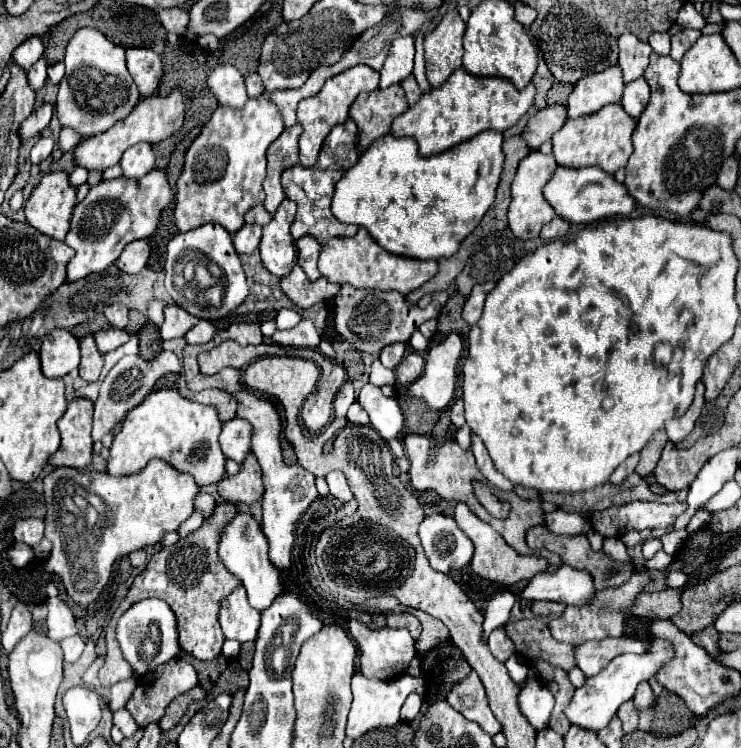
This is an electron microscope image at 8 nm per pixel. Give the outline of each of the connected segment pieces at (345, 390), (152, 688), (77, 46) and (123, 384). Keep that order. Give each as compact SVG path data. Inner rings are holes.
M347 381L347 383L339 389L339 393L337 393L337 397L335 397L335 415L337 415L337 417L345 415L347 409L349 409L349 405L351 405L355 399L357 399L357 397L355 397L353 383Z
M173 659L173 661L169 661L169 663L163 663L163 665L157 667L155 671L151 671L151 677L149 677L149 673L143 675L143 677L139 677L137 689L133 691L133 695L131 695L131 699L127 701L125 709L131 713L131 717L135 719L135 723L137 723L139 727L145 727L147 723L157 723L157 721L163 717L165 707L167 707L177 695L189 691L189 689L195 687L197 683L199 683L199 679L197 679L197 671L193 669L193 665L189 665L189 663L183 661L183 659Z
M89 27L79 29L67 45L65 65L67 73L59 83L55 105L63 127L71 127L87 139L125 119L137 105L139 91L125 65L125 49L111 43L101 31Z
M161 351L153 361L145 361L139 355L123 357L101 383L101 391L93 415L93 441L101 441L105 433L113 431L125 419L125 415L151 393L155 381L167 373L175 373L175 375L181 373L181 359L173 351Z

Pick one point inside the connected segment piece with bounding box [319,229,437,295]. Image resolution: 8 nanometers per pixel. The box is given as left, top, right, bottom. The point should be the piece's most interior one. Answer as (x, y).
(359, 261)

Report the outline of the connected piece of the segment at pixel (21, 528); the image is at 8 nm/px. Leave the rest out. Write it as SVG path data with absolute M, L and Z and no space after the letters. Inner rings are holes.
M19 519L13 527L15 541L23 541L29 547L35 547L43 539L45 523L41 519Z

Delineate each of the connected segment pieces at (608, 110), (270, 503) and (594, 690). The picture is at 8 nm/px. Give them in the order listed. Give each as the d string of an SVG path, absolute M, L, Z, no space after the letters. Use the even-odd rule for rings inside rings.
M619 103L605 105L597 113L579 119L567 119L567 123L553 135L553 157L563 167L597 165L613 175L617 169L627 165L627 159L633 153L631 135L635 125L637 121L631 115L627 115Z
M235 323L229 329L221 331L213 341L205 343L205 345L187 345L183 349L183 373L187 379L187 387L193 393L199 393L203 389L223 389L227 393L231 393L237 399L237 417L245 419L251 423L253 431L251 431L251 451L255 453L261 469L263 469L263 481L265 481L265 495L263 495L263 521L261 521L261 531L267 537L269 543L269 559L277 569L289 569L291 565L291 547L295 541L295 527L297 527L297 519L301 517L301 513L317 499L317 489L315 489L315 477L305 471L299 465L285 465L283 457L281 457L281 417L275 409L275 405L263 397L263 395L255 395L253 391L247 391L247 387L241 385L241 371L231 371L229 367L219 371L217 375L205 377L199 375L197 369L197 355L203 351L213 349L215 345L219 345L221 341L235 341L239 345L259 345L263 343L263 335L259 331L259 323Z
M663 639L653 641L651 649L647 649L643 655L619 655L599 675L587 677L585 685L575 689L575 695L571 697L569 705L565 707L567 719L571 721L571 725L577 725L577 727L583 727L589 731L601 731L603 727L609 725L609 721L613 719L613 715L617 713L621 703L631 699L631 695L635 693L635 687L641 681L649 681L655 675L655 671L659 671L661 665L669 663L671 655L673 655L673 649Z

